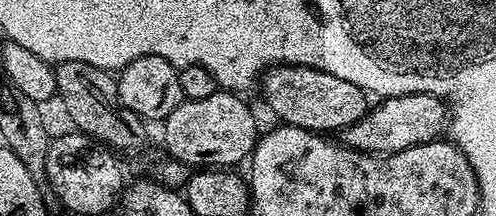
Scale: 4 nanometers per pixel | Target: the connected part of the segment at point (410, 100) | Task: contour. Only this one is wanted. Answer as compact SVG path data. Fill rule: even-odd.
M411 93L397 97L383 98L373 104L368 114L358 123L342 130L343 144L359 153L374 153L383 155L406 151L410 147L428 145L441 136L440 133L449 128L450 109L443 97L435 97L429 93ZM380 104L380 105L376 105Z

